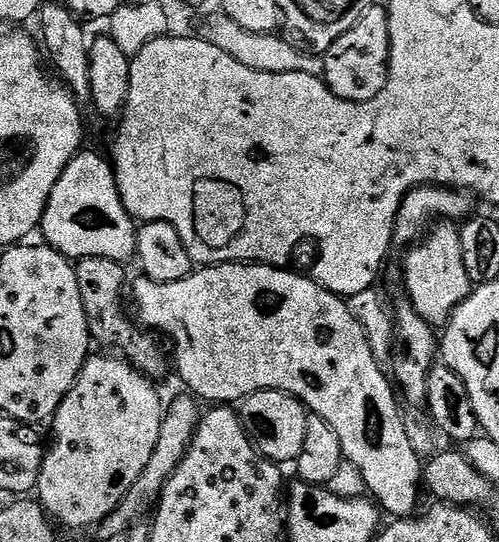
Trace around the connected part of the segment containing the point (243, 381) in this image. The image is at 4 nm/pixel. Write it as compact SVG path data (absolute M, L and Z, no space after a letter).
M226 262L196 269L185 280L173 280L173 284L161 284L139 276L132 286L130 283L129 294L131 290L135 310L139 313L138 321L148 331L168 334L175 341L173 366L179 369L184 384L193 393L211 402L207 404L239 404L259 390L292 394L337 434L344 459L359 469L367 485L367 494L386 513L388 510L395 514L391 516L414 515L425 466L411 443L408 419L403 419L399 411L396 387L391 378L383 375L375 359L376 347L372 346L357 316L353 316L350 305L319 285L314 277L293 271L249 262Z

